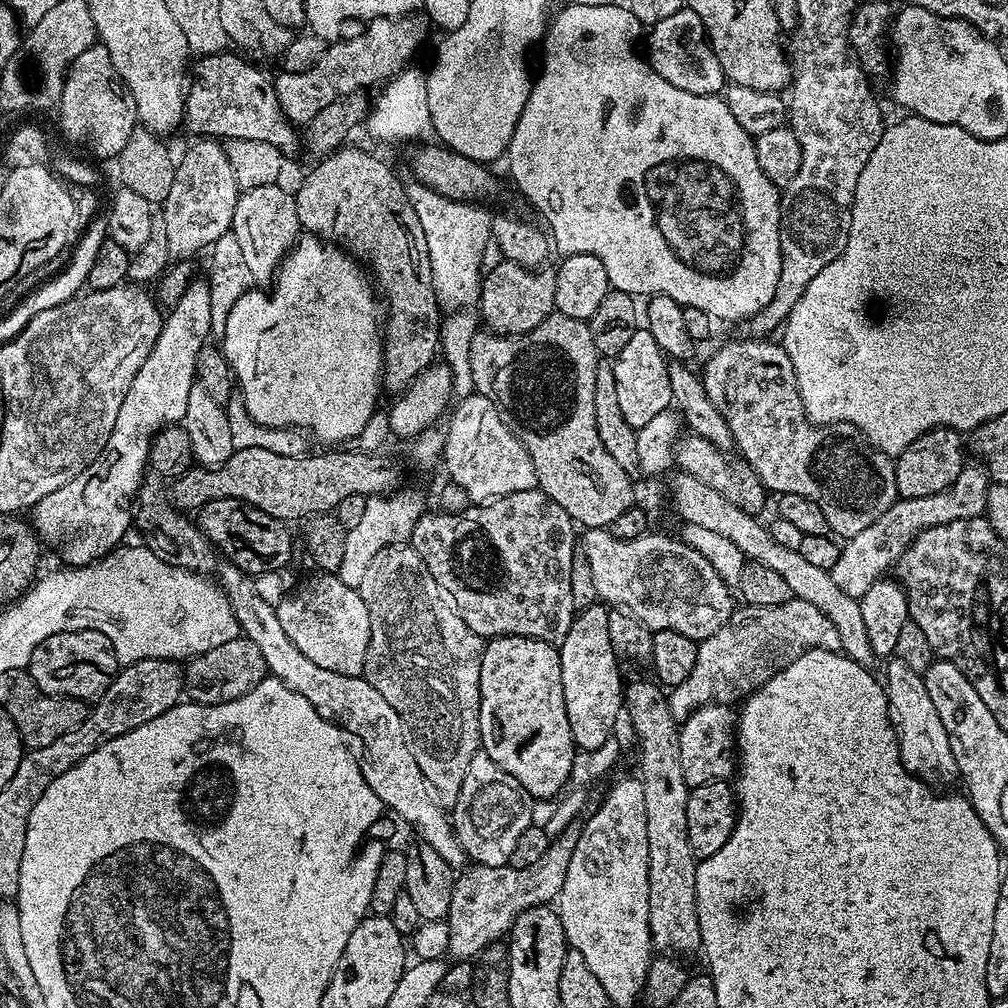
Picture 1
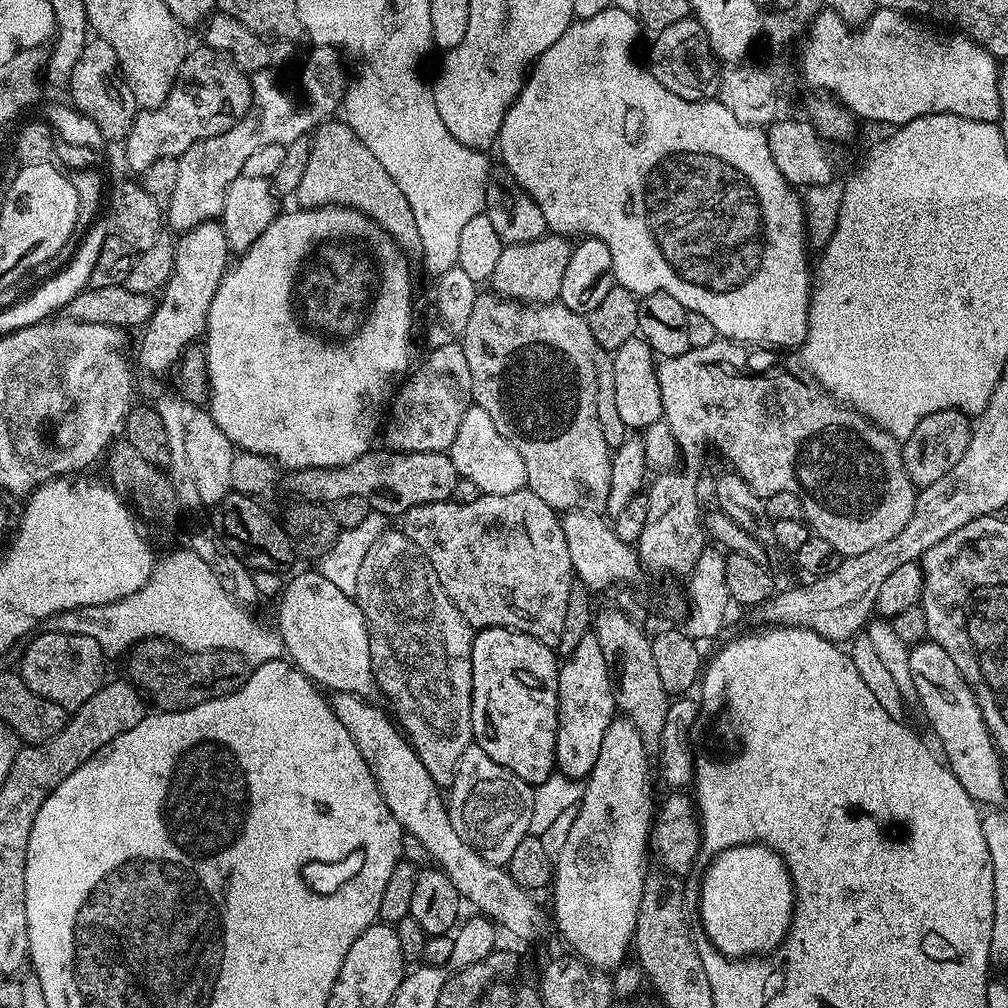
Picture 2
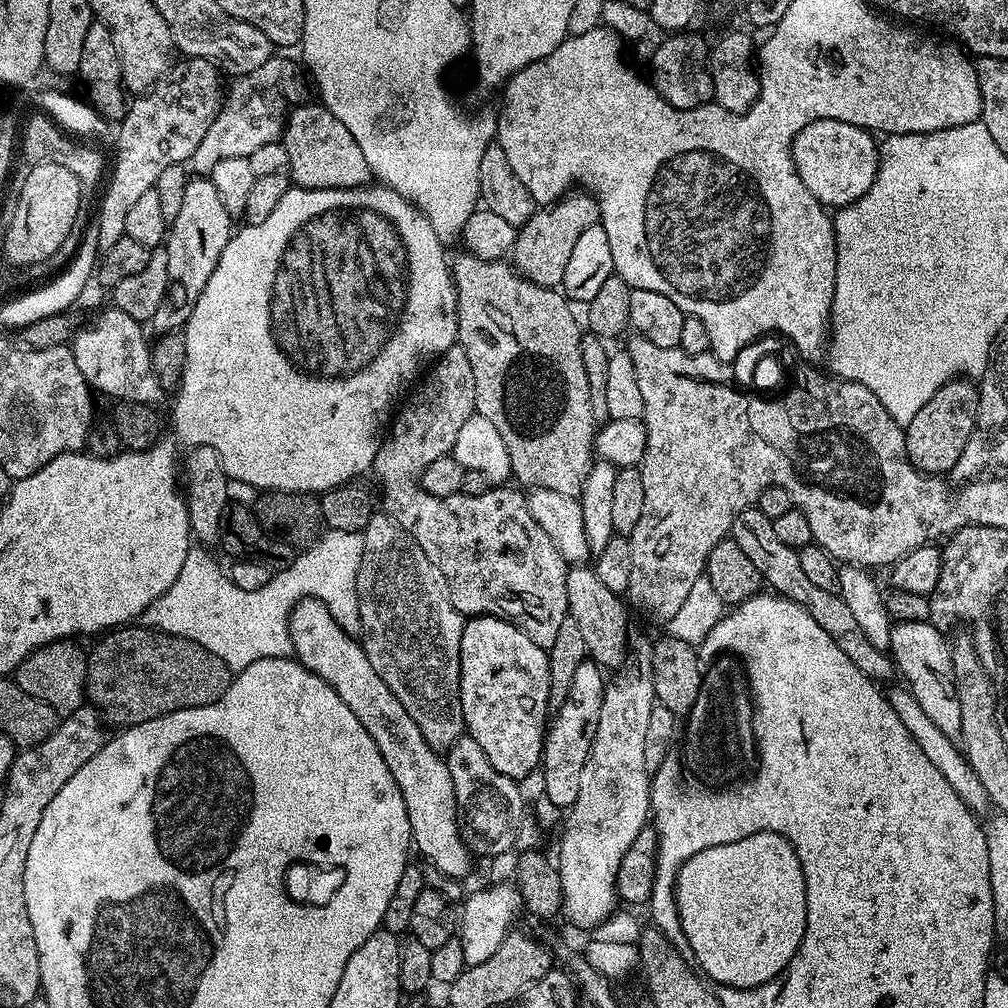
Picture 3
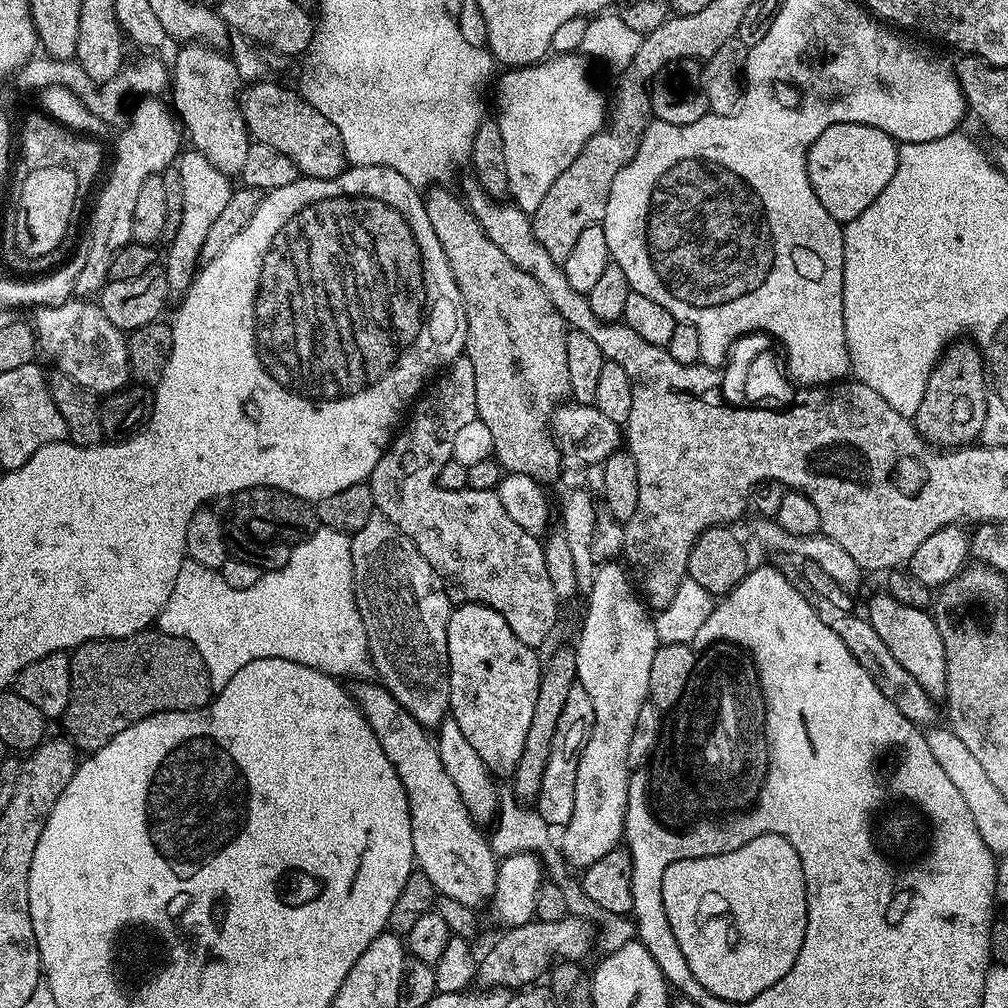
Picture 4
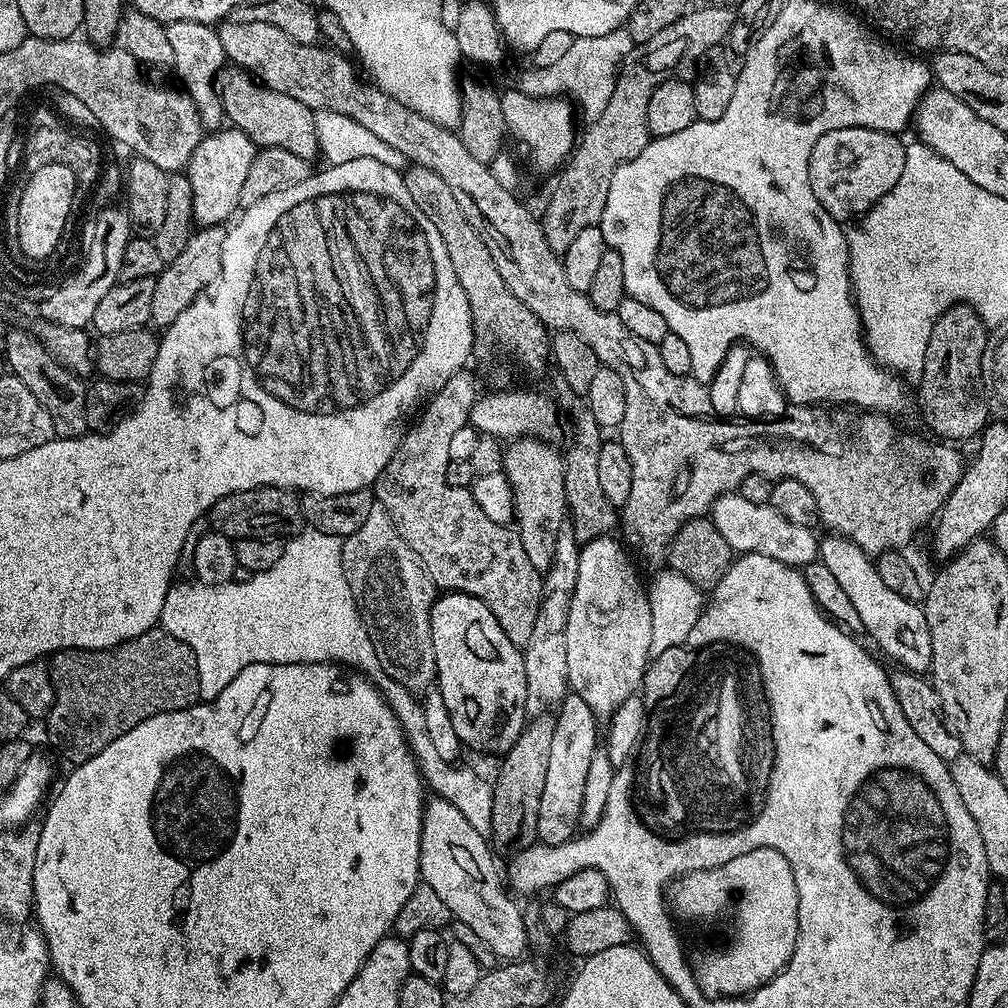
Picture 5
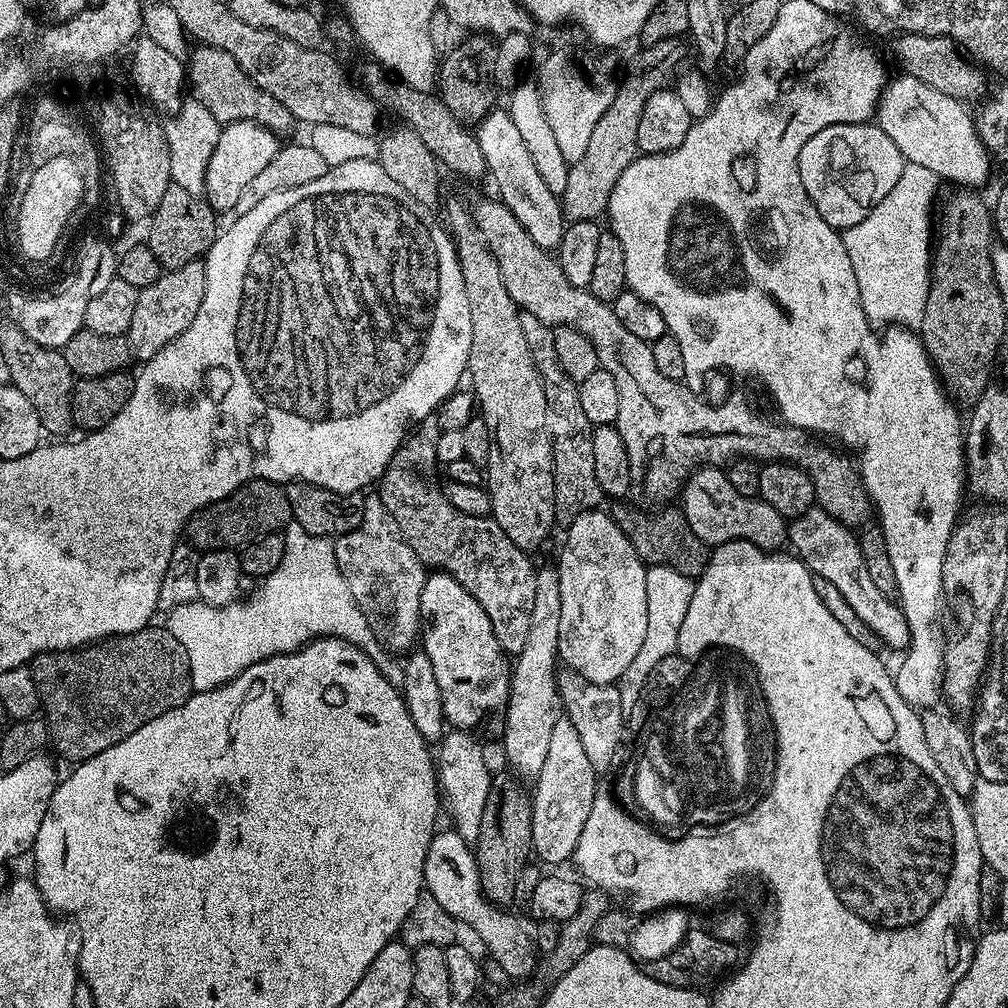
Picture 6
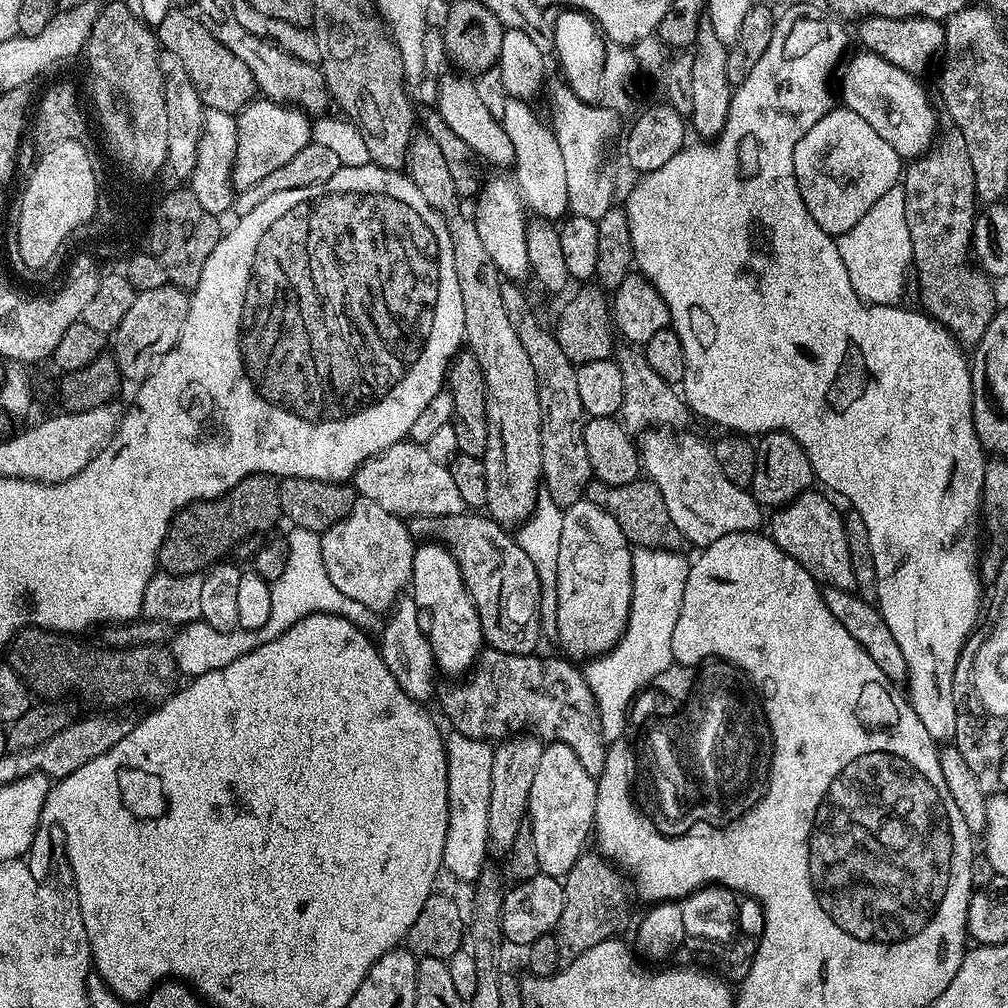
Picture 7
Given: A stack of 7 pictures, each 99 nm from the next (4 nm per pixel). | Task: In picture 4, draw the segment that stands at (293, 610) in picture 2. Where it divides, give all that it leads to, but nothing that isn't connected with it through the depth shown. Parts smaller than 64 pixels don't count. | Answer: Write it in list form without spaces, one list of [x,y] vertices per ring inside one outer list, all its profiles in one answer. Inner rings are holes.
[[[356,682],[351,685],[350,695],[355,700],[356,705],[359,706],[362,715],[368,719],[370,730],[374,730],[382,750],[386,750],[386,758],[390,758],[390,762],[406,790],[415,867],[422,874],[426,874],[426,878],[430,878],[430,882],[440,896],[446,896],[473,910],[479,909],[479,904],[487,905],[494,894],[498,857],[492,851],[489,837],[480,833],[483,832],[481,825],[477,824],[466,810],[466,802],[462,802],[462,794],[458,794],[458,786],[454,786],[450,774],[446,774],[446,766],[442,766],[442,758],[438,758],[438,750],[433,737],[429,735],[423,724],[419,724],[388,693],[383,684],[379,682]]]

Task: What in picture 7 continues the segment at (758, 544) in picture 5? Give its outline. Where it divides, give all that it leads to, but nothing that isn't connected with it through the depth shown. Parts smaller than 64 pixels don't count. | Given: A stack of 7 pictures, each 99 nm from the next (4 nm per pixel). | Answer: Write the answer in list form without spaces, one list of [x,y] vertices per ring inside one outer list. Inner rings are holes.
[[[652,430],[642,440],[642,468],[647,479],[662,490],[662,502],[670,510],[674,526],[689,545],[713,544],[735,532],[755,533],[766,516],[762,505],[752,497],[751,491],[734,486],[718,466],[712,444],[696,436],[682,435],[676,430]]]

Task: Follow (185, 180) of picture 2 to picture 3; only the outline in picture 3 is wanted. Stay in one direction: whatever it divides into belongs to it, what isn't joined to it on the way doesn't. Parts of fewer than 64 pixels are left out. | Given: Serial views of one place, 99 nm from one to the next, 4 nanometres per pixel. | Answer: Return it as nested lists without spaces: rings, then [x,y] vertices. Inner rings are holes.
[[[273,54],[269,60],[262,62],[262,66],[250,70],[250,74],[237,76],[231,81],[232,88],[230,84],[220,113],[214,118],[210,130],[206,130],[206,138],[202,138],[202,142],[198,142],[198,146],[194,150],[190,161],[193,173],[211,174],[218,161],[226,158],[246,158],[250,154],[254,154],[254,150],[260,149],[261,146],[277,143],[283,137],[286,113],[290,106],[295,106],[305,99],[304,80],[306,84],[306,76],[297,61],[296,65],[294,61],[287,60],[286,57],[280,55],[284,54]]]

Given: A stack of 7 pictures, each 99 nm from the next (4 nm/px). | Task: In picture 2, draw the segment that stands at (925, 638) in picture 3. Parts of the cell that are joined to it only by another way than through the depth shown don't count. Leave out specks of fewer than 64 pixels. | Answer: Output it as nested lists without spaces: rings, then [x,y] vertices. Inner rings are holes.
[[[931,642],[911,645],[910,674],[914,678],[915,697],[924,706],[924,716],[932,727],[934,735],[940,739],[939,751],[948,769],[962,782],[962,790],[970,794],[977,805],[1000,806],[1004,800],[1004,768],[1002,758],[982,718],[982,710],[972,693],[972,687],[962,678],[958,666],[942,646]]]

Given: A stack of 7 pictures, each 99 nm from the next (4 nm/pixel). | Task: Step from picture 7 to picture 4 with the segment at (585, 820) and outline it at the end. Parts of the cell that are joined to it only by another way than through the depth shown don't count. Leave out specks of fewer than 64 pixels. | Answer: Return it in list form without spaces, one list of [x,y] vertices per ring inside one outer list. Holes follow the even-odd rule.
[[[582,685],[570,686],[570,695],[566,697],[562,715],[558,717],[558,730],[554,730],[554,746],[550,746],[550,758],[546,770],[542,773],[542,786],[534,801],[534,811],[553,829],[563,829],[574,814],[574,781],[578,779],[578,758],[592,733],[594,726],[594,705],[590,703],[590,694]]]

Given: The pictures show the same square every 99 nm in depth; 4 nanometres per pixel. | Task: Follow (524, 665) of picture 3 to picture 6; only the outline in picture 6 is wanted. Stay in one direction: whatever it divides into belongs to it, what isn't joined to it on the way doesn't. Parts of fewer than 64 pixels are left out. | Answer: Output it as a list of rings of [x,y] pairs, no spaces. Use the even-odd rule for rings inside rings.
[[[433,571],[425,575],[420,610],[423,619],[432,629],[422,636],[422,650],[434,662],[434,675],[438,678],[438,690],[442,690],[442,710],[444,719],[453,729],[476,730],[476,727],[491,712],[503,713],[508,707],[508,690],[510,687],[510,660],[498,646],[498,638],[494,638],[494,626],[490,626],[490,618],[486,618],[486,610],[478,606],[478,602],[468,593],[449,572]]]

